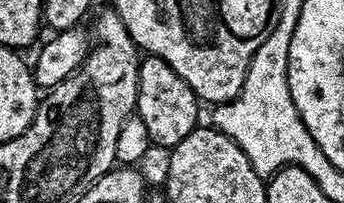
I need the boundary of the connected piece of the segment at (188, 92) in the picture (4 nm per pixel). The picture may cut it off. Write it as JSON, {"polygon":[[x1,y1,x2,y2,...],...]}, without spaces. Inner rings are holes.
{"polygon":[[153,54,141,57,134,114,142,120,142,124,146,124,146,136,153,147,171,148,186,140,186,136,197,129,200,109,202,103,194,88,190,88,190,84,186,84,186,80,182,80,182,76,178,76,178,72,174,72,174,68,166,64,166,60]]}

